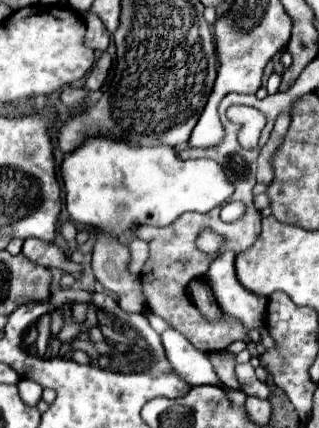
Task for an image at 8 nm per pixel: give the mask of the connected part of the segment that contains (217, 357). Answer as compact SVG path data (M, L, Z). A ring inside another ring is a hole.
M212 352L208 354L220 382L226 386L226 388L232 388L232 390L238 390L238 382L236 382L236 376L234 376L234 354L232 352Z

